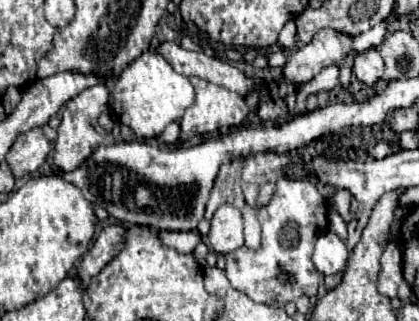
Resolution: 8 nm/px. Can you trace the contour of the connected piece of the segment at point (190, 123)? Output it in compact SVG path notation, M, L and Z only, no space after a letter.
M190 77L190 83L194 85L196 101L194 101L192 107L186 109L184 117L180 119L180 139L182 141L192 139L194 135L214 133L214 131L218 131L222 127L236 127L236 125L246 123L246 119L250 115L250 109L248 109L246 101L240 95L234 95L232 91L226 91L224 87L206 83L204 79L198 79L198 77Z

